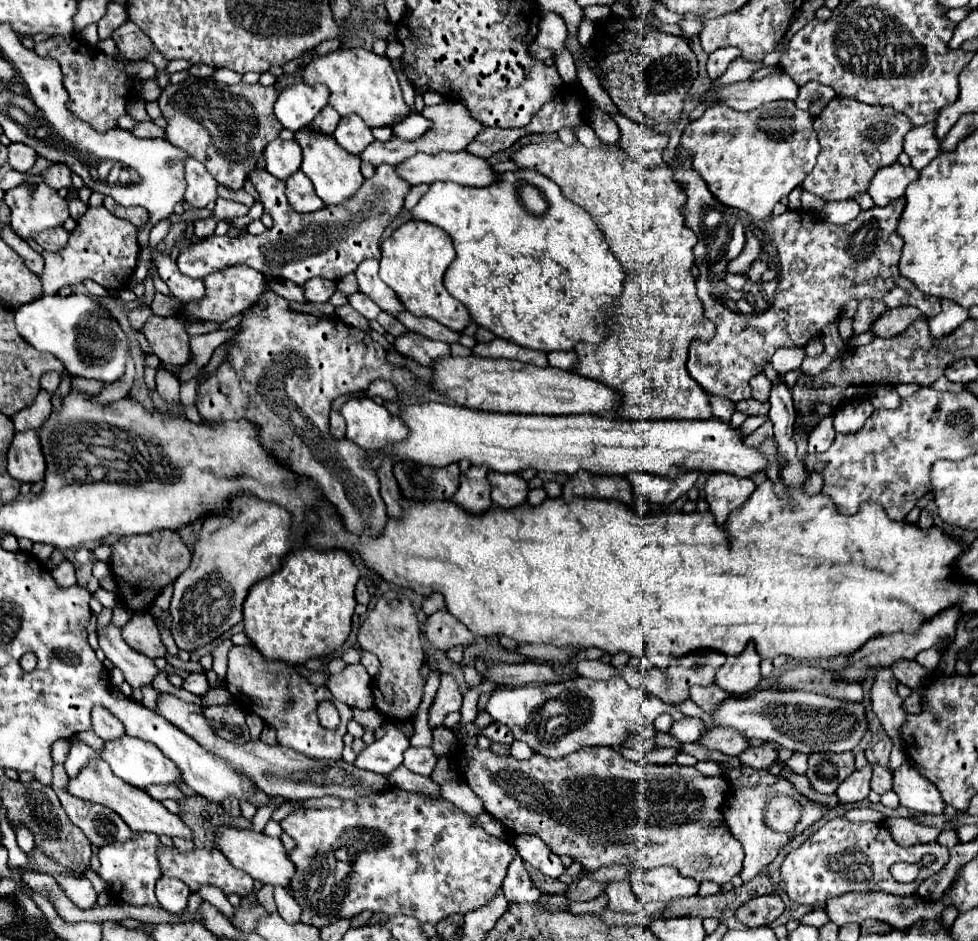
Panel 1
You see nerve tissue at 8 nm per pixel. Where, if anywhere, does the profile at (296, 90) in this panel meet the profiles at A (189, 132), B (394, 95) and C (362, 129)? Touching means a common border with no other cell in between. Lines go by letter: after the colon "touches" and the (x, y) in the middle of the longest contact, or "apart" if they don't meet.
A: touches (274, 112)
B: touches (323, 86)
C: apart

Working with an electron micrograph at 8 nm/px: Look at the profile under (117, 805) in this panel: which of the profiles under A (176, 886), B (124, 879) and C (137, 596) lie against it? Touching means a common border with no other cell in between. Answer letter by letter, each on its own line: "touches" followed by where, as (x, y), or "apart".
A: apart
B: touches (146, 833)
C: apart

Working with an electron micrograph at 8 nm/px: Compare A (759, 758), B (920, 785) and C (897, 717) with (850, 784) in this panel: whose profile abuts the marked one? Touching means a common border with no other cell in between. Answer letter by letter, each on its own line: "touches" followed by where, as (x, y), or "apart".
A: apart
B: apart
C: apart

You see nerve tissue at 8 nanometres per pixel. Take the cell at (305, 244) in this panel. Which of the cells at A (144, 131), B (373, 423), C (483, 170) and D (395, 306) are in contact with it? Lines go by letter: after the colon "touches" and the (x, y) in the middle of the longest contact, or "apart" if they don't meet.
A: apart
B: apart
C: touches (399, 176)
D: touches (364, 260)

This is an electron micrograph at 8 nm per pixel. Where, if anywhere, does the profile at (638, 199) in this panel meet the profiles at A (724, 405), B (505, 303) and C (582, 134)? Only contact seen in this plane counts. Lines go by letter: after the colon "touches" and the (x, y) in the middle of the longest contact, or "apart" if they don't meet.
A: touches (709, 405)
B: touches (595, 224)
C: touches (588, 146)

